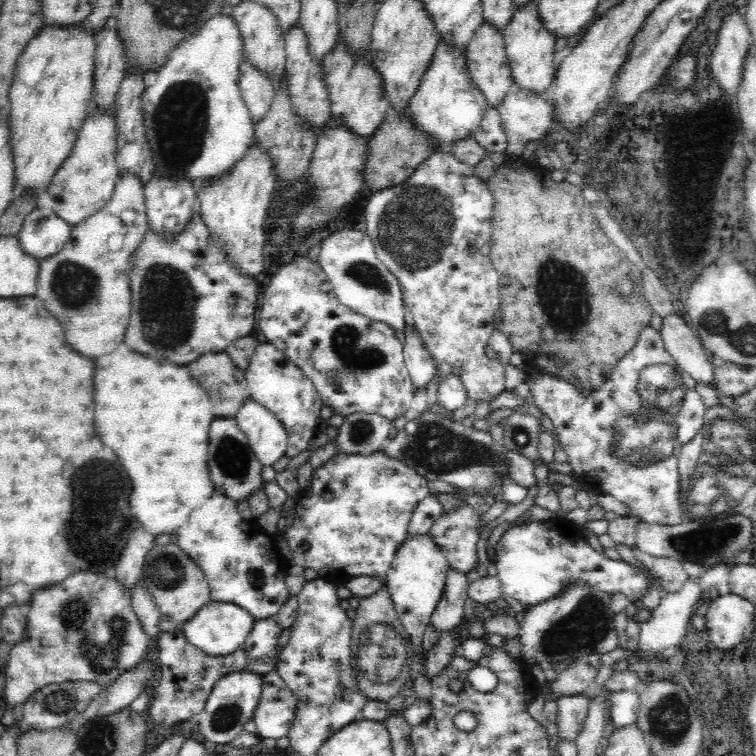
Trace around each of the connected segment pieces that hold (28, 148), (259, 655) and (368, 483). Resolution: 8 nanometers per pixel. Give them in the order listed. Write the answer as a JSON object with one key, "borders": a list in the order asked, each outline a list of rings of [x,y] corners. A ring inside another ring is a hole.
{"borders":[[[[82,23],[69,27],[45,25],[19,56],[9,92],[7,120],[16,184],[20,182],[24,190],[34,190],[50,182],[70,154],[77,132],[90,113],[95,36],[84,31]]],[[[276,615],[253,620],[253,628],[243,644],[251,660],[264,660],[277,646],[282,627],[276,621]]],[[[381,451],[371,456],[335,455],[314,469],[310,487],[296,500],[292,524],[285,529],[287,542],[294,554],[292,562],[313,568],[326,582],[345,583],[353,576],[366,575],[384,584],[398,545],[407,537],[408,526],[416,506],[429,496],[428,480],[402,461],[392,460]]]]}

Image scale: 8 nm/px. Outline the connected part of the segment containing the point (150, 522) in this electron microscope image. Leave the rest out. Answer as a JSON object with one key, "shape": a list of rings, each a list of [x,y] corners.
{"shape":[[[122,342],[114,352],[94,360],[94,420],[102,442],[120,456],[134,484],[130,508],[135,523],[151,534],[172,534],[189,523],[190,512],[206,504],[215,488],[207,467],[209,426],[215,419],[210,400],[188,372],[187,365],[160,363],[150,356],[134,356]]]}

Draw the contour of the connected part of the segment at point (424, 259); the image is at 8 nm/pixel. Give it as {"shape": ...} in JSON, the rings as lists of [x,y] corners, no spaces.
{"shape":[[[448,149],[444,151],[438,150],[428,160],[418,165],[416,169],[410,178],[402,181],[400,184],[386,187],[370,194],[368,206],[366,206],[366,234],[370,236],[374,243],[377,257],[386,265],[386,268],[390,271],[395,271],[395,276],[406,288],[406,296],[401,296],[403,307],[415,330],[418,331],[418,336],[422,339],[423,346],[430,352],[431,358],[435,360],[436,367],[442,362],[448,362],[452,367],[459,368],[459,377],[466,386],[467,397],[470,397],[471,401],[478,404],[479,401],[490,400],[490,398],[494,398],[506,390],[505,370],[501,361],[490,359],[486,353],[490,336],[492,336],[492,331],[495,328],[492,318],[496,315],[497,308],[501,302],[498,286],[499,276],[494,270],[492,261],[488,260],[488,252],[490,252],[489,236],[492,232],[493,197],[489,193],[488,185],[475,177],[473,167],[460,162]]]}

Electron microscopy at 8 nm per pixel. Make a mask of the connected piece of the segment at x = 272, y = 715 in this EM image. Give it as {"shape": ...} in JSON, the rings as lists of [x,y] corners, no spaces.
{"shape":[[[276,670],[262,677],[264,686],[252,721],[261,739],[282,738],[287,736],[294,724],[298,700],[295,700],[294,691],[286,686]]]}

